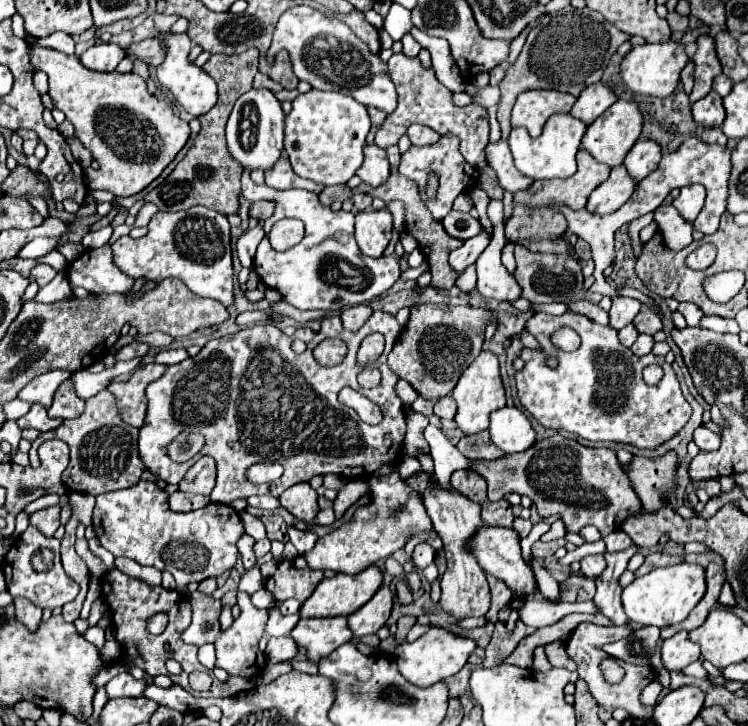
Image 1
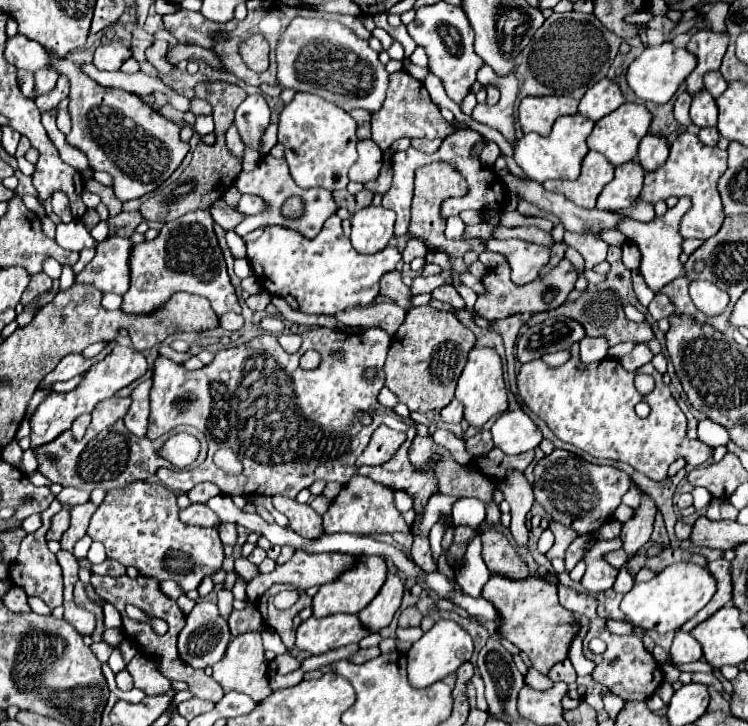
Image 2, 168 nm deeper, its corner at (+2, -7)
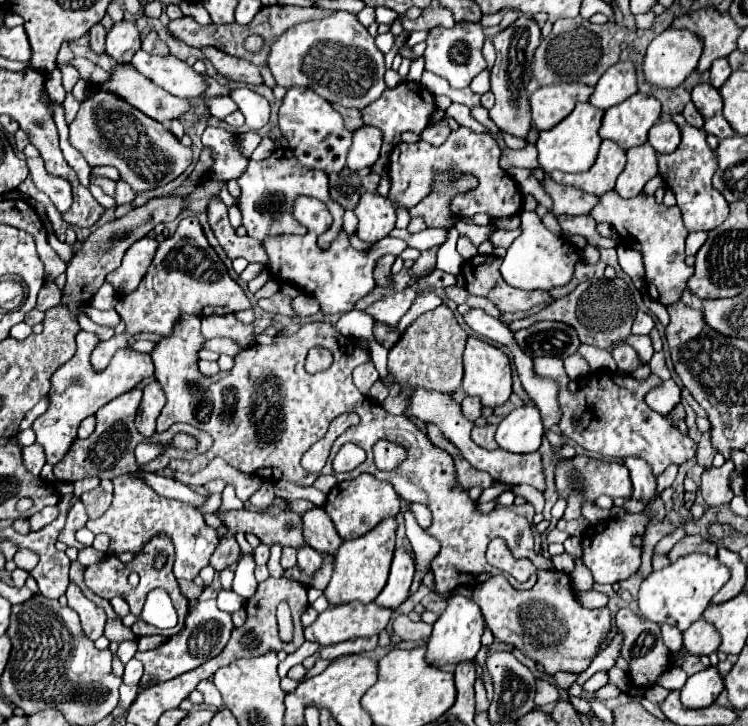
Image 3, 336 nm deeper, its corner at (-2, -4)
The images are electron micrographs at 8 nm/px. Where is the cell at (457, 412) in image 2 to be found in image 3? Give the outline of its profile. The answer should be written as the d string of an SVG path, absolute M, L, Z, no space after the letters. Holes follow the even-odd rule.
M465 396L463 402L461 402L461 408L463 408L463 414L469 418L469 420L477 420L481 416L481 400L479 398L473 398L473 396Z

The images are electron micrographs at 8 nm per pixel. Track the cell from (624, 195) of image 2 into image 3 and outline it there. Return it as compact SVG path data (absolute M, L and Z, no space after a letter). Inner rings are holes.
M651 144L629 148L627 166L617 178L615 192L621 198L633 198L653 176L657 176L657 152L651 148Z

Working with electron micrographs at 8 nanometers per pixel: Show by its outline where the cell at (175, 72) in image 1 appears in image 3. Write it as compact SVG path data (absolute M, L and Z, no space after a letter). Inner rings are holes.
M209 126L203 132L203 146L211 150L213 158L213 166L209 170L209 176L213 180L237 180L247 170L249 158L241 154L239 140L241 138L237 132L229 132L219 126Z

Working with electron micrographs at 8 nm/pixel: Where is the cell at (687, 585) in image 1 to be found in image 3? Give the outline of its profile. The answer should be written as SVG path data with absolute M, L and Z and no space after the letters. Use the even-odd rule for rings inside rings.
M687 554L663 570L651 572L651 576L643 580L637 594L639 614L645 620L657 624L671 624L681 632L685 632L695 620L701 618L711 598L721 590L721 586L729 580L729 576L731 576L729 568L719 558L703 554Z

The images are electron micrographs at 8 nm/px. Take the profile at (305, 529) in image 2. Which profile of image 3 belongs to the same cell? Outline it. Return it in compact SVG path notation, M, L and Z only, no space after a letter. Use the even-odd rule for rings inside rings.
M313 508L305 512L303 526L305 526L307 544L321 554L335 554L343 542L323 508Z

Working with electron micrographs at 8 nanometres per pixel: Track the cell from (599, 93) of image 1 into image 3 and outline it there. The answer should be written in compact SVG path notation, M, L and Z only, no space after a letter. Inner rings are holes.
M621 60L613 64L597 82L595 92L589 102L601 110L607 110L615 104L621 104L637 92L637 70L631 60Z

